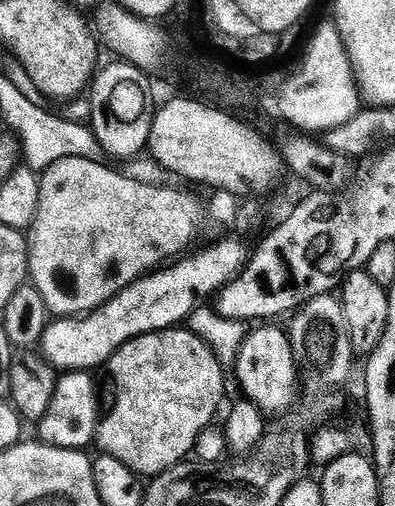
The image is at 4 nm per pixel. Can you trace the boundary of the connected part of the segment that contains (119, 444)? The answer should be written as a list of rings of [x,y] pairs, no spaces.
[[[175,327],[171,329],[162,330],[155,333],[142,334],[140,337],[132,338],[125,343],[120,350],[118,350],[106,364],[106,371],[112,376],[112,385],[116,388],[116,402],[112,405],[112,410],[108,414],[103,414],[102,420],[99,422],[94,438],[95,444],[100,444],[99,452],[106,457],[113,457],[121,461],[144,479],[153,479],[159,476],[160,473],[167,473],[177,468],[176,464],[183,459],[184,456],[191,454],[196,448],[196,440],[198,435],[207,425],[213,424],[217,420],[216,408],[220,405],[220,399],[224,393],[224,375],[221,363],[212,353],[211,348],[196,334],[190,332],[184,327]]]

